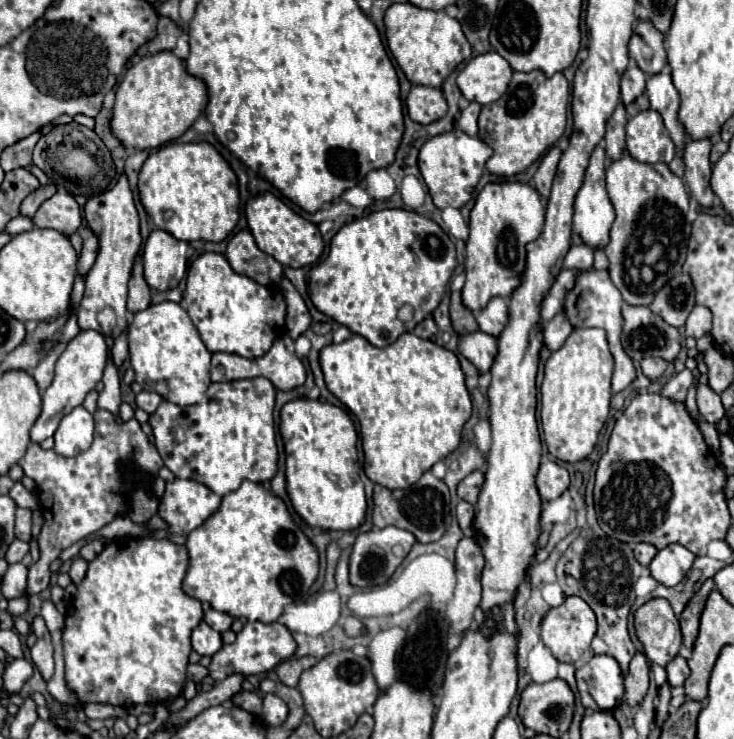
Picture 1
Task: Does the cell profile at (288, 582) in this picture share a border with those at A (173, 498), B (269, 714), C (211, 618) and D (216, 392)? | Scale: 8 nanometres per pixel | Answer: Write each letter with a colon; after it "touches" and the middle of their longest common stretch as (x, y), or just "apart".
A: touches (204, 520)
B: apart
C: touches (222, 611)
D: touches (241, 483)

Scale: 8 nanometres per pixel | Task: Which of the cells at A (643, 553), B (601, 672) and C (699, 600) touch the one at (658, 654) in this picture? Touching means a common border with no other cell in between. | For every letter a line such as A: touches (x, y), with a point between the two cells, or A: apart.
A: apart
B: apart
C: touches (680, 630)

